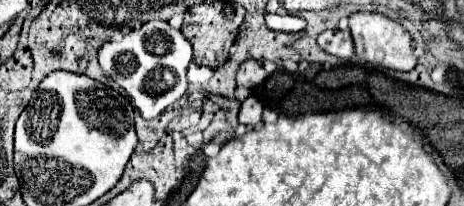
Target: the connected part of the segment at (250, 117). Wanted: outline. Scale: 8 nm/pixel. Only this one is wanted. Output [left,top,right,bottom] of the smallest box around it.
[240,96,264,126]

